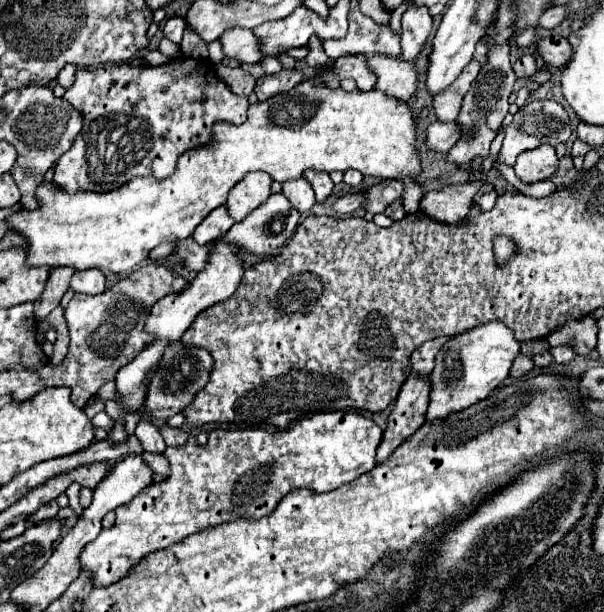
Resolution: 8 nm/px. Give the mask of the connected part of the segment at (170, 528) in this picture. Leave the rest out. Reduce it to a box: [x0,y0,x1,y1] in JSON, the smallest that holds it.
[78,410,382,586]

